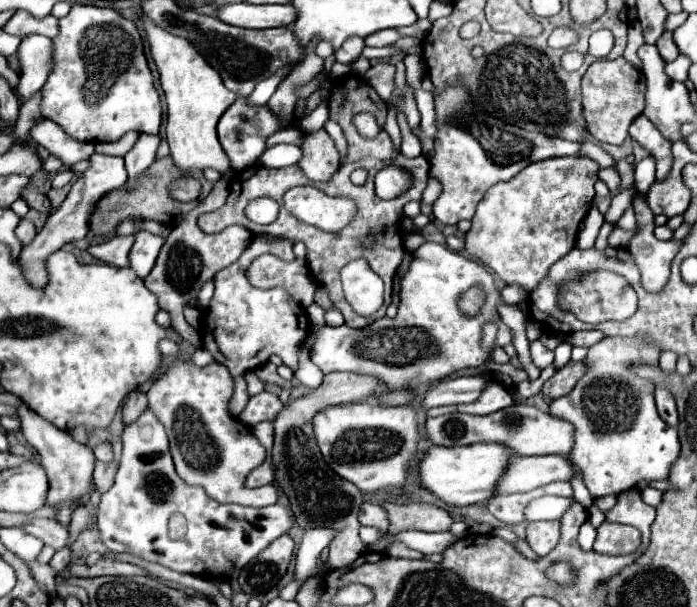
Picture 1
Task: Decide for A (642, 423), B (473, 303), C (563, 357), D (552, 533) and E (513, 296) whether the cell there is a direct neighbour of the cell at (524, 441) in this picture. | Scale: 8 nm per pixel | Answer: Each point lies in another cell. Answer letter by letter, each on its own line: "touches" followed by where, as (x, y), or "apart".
A: touches (571, 424)
B: apart
C: apart
D: apart
E: apart

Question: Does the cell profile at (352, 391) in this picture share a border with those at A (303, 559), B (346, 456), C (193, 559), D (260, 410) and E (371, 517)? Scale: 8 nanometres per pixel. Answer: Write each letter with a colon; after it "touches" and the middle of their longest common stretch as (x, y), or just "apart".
A: touches (326, 527)
B: touches (321, 451)
C: touches (292, 513)
D: touches (278, 414)
E: touches (358, 513)

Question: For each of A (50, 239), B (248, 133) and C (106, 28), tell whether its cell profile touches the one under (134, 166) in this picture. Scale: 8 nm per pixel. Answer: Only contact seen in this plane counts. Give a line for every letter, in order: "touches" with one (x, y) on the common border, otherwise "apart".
A: touches (125, 170)
B: apart
C: touches (148, 133)

